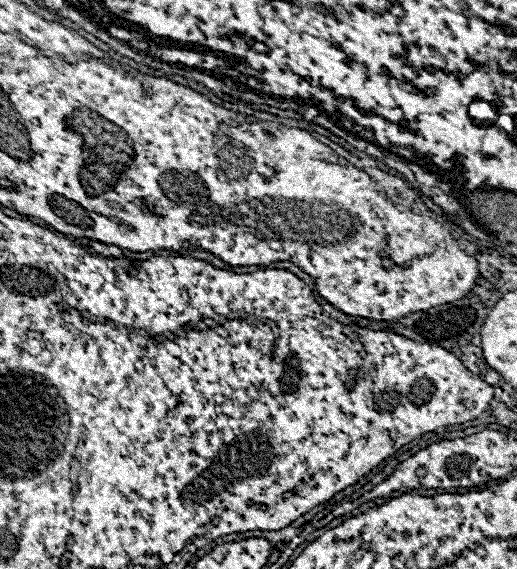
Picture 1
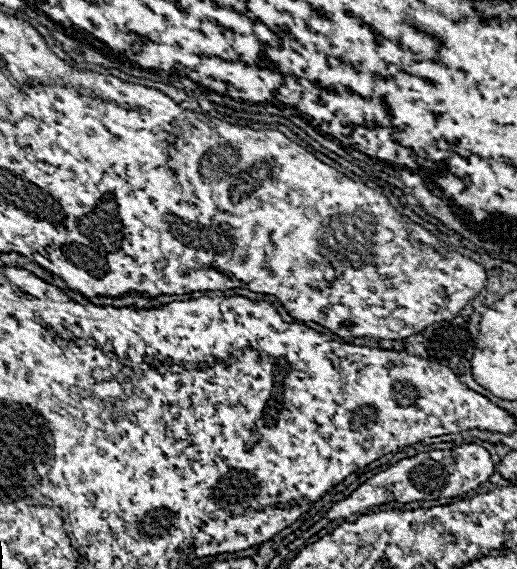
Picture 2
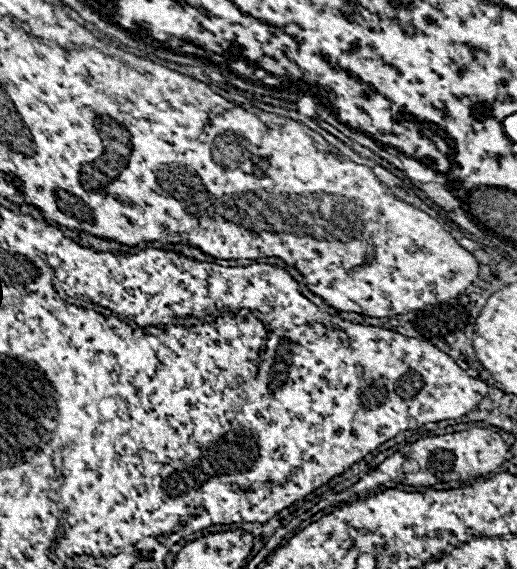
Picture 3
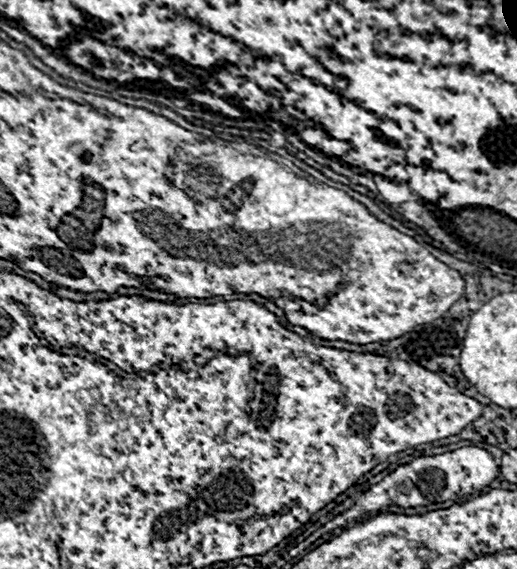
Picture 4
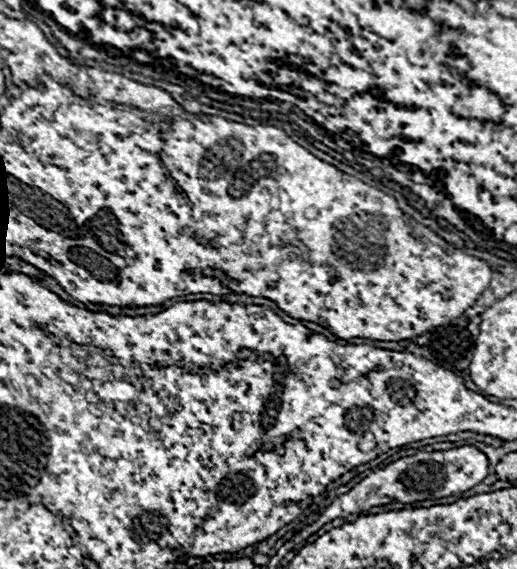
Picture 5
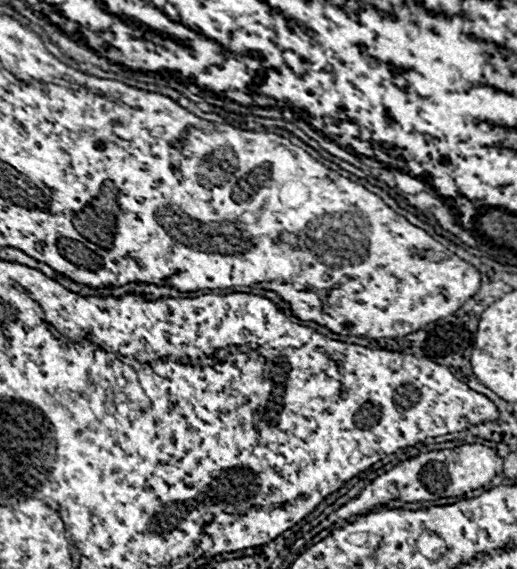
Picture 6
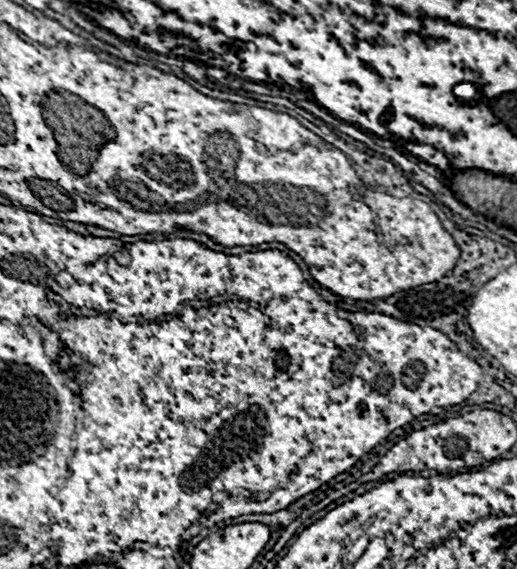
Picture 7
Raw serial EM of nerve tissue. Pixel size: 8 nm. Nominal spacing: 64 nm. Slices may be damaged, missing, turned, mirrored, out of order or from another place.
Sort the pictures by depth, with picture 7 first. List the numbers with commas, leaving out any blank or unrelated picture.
7, 1, 3, 4, 6, 2, 5

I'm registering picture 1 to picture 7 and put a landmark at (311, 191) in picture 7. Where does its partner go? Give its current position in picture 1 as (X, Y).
(323, 208)

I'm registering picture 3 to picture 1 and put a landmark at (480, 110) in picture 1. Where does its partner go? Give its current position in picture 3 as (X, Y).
(476, 107)

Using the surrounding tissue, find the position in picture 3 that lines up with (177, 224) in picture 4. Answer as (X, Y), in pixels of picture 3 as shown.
(202, 186)

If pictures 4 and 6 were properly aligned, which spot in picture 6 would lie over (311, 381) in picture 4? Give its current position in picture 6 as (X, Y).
(320, 374)

